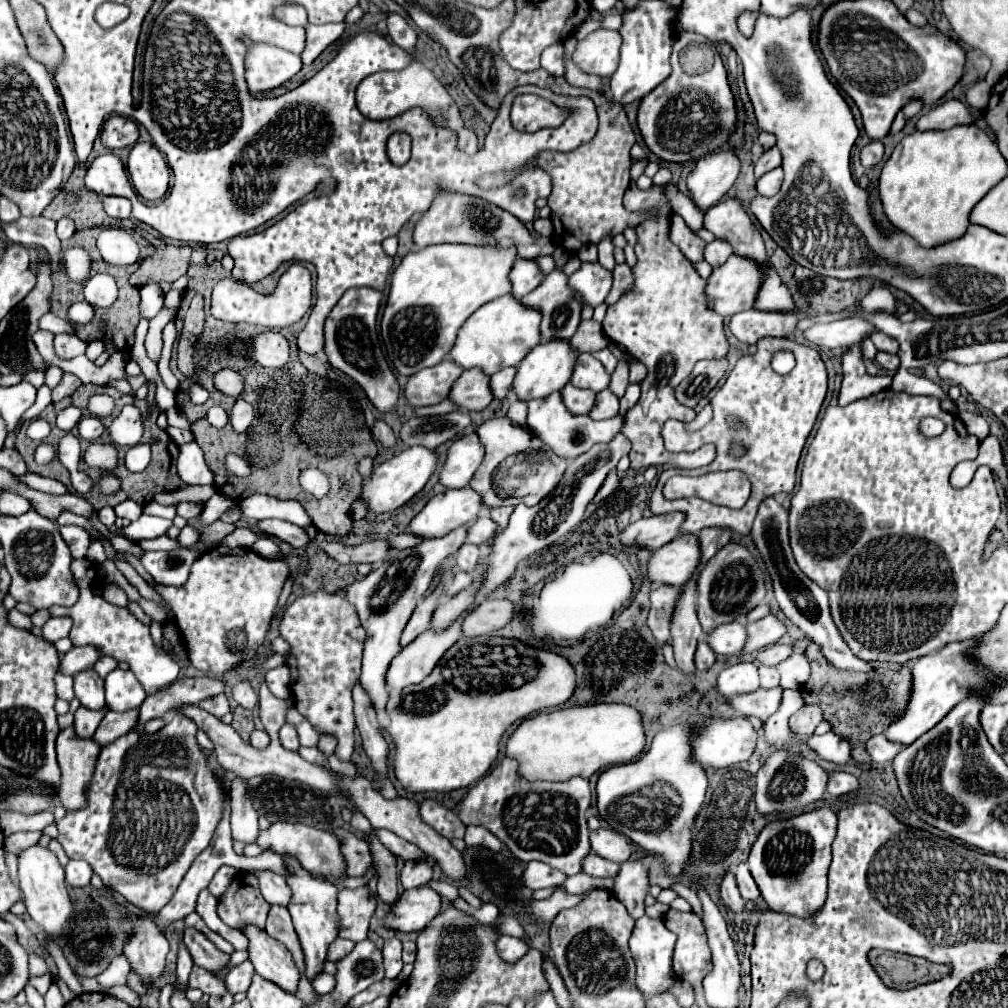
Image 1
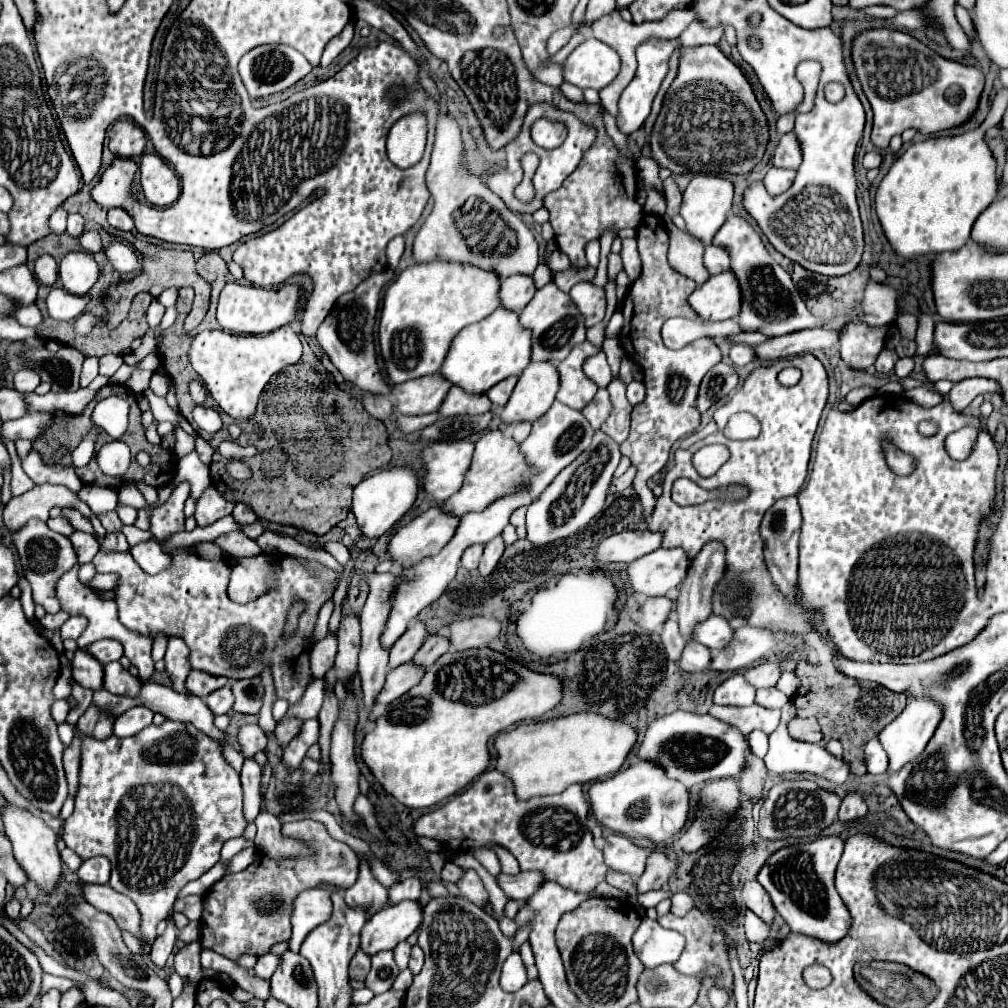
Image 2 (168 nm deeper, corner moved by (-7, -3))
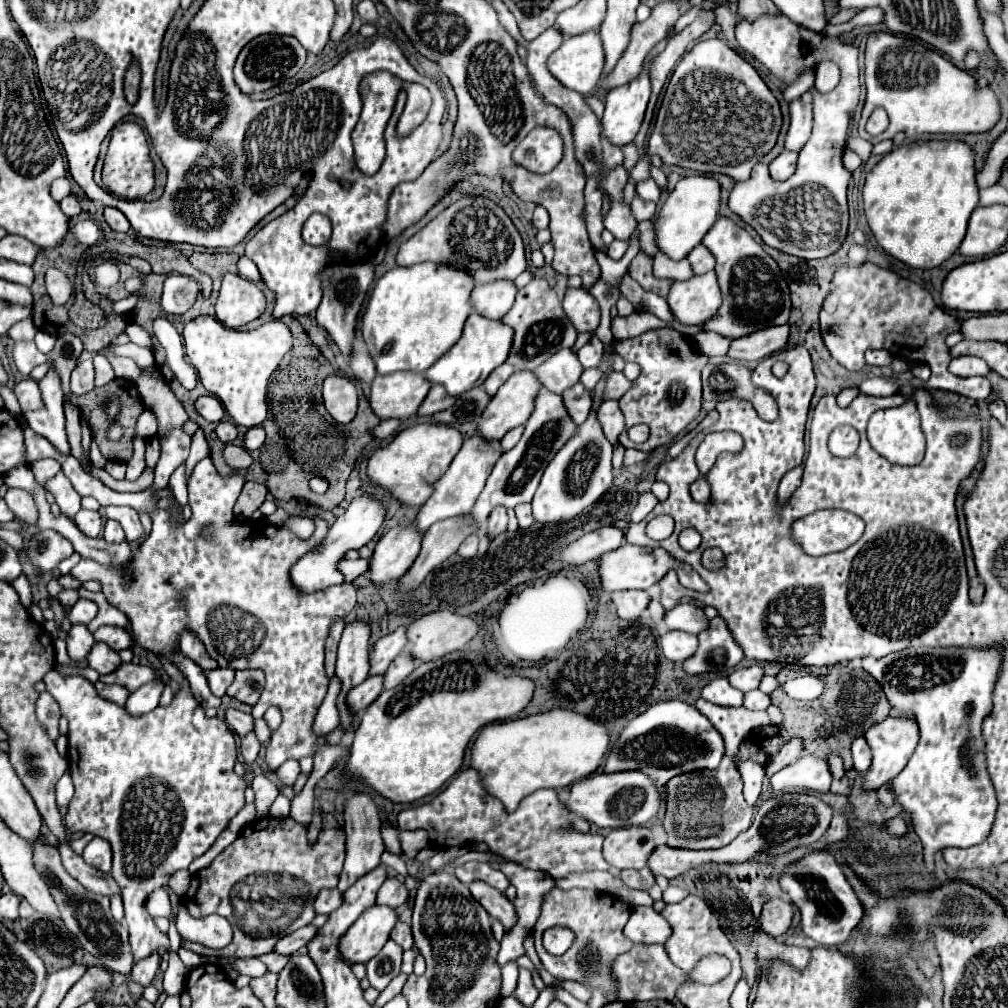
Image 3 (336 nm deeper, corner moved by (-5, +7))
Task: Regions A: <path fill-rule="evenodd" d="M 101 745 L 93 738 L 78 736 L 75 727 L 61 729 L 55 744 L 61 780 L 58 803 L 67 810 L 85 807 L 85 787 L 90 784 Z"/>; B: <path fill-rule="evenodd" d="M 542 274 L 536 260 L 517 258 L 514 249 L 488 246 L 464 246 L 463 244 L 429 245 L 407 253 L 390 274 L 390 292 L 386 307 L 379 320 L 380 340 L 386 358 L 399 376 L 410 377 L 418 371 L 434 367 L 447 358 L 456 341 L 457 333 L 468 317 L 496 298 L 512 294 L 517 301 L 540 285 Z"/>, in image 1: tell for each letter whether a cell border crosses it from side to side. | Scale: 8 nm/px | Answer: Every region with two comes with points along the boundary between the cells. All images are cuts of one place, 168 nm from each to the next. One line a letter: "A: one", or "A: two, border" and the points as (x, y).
A: one
B: two, border (517, 258), (508, 271), (511, 293)

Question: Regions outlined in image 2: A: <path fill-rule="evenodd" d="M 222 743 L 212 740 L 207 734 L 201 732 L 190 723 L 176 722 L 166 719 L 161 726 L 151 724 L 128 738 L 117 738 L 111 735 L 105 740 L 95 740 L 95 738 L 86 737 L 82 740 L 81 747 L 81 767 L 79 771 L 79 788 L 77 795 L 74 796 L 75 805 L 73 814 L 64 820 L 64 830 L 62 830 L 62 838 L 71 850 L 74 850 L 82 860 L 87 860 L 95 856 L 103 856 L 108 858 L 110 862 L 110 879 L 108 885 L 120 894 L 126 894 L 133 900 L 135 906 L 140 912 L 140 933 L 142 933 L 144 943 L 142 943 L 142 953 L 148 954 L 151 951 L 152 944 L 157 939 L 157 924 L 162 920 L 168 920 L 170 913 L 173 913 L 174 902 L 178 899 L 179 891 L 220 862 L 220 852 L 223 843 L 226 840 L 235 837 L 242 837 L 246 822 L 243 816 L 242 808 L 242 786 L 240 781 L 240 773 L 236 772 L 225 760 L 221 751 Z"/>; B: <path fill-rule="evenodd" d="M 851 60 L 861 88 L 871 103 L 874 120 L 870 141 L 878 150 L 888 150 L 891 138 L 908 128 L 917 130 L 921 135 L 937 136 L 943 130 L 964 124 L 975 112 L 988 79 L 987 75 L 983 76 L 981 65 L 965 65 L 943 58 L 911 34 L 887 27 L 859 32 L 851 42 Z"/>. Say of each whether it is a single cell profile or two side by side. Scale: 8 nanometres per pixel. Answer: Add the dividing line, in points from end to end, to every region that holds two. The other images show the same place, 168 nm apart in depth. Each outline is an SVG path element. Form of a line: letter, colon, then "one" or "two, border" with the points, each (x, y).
A: one
B: one

